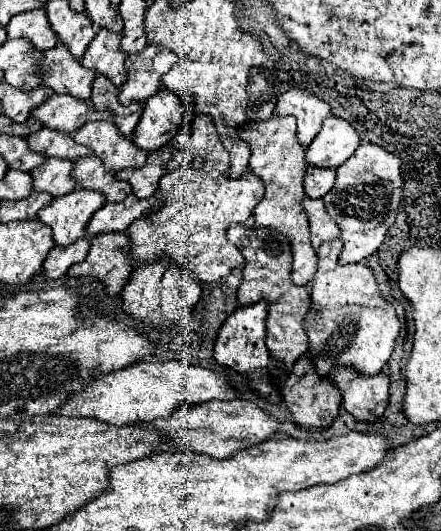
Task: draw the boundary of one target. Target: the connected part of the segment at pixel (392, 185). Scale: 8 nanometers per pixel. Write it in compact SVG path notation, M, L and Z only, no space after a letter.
M362 143L350 161L344 161L336 169L336 181L330 193L322 197L328 215L340 225L340 239L344 243L342 253L338 257L340 265L360 263L370 257L380 245L386 231L392 227L398 207L400 207L400 191L402 191L402 173L400 159L392 153L384 151L378 145Z

